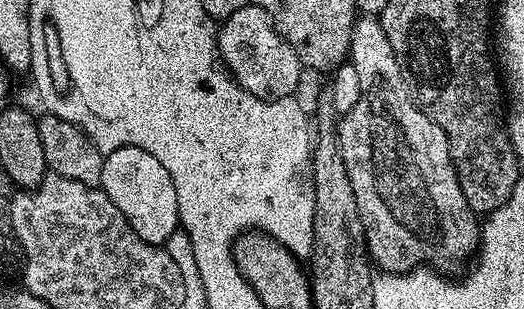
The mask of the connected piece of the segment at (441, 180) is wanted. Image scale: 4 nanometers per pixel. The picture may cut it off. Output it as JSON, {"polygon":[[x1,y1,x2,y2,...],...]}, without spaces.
{"polygon":[[361,16,354,21,349,52,359,75,359,100,355,100,351,112,340,115,335,129,372,265,387,274,405,274,418,268,449,272,460,262,468,263,469,253,472,250,474,253,479,246,479,218,463,196,443,128,432,122,413,101,401,77,395,52,376,17]]}

